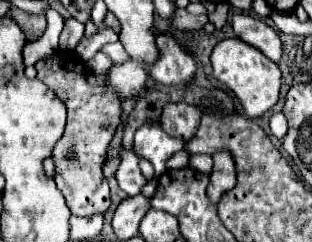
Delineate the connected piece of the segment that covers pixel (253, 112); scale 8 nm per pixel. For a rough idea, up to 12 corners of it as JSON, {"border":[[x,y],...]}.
{"border":[[240,38],[212,50],[214,78],[250,118],[280,98],[280,68]]}

